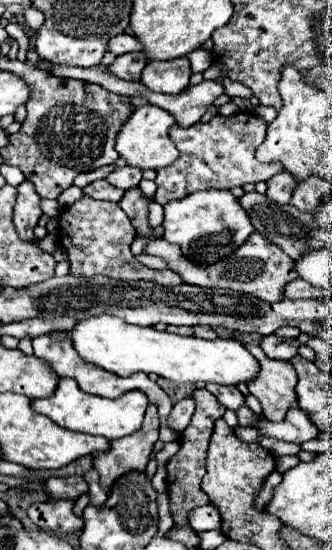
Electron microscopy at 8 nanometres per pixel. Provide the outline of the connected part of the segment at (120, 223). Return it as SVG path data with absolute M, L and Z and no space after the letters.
M82 196L72 206L64 208L60 214L60 242L68 248L70 274L74 276L108 276L114 280L154 280L168 286L182 284L180 276L172 270L152 270L136 260L130 252L130 244L136 236L128 216L114 202L94 200L90 196Z

